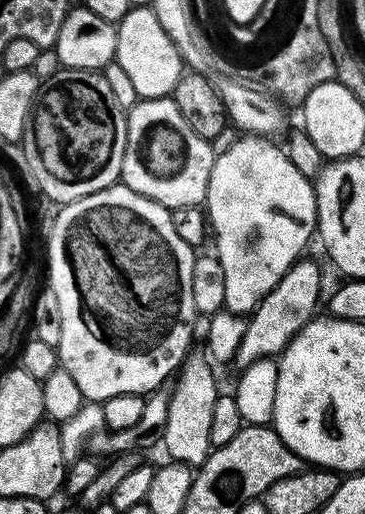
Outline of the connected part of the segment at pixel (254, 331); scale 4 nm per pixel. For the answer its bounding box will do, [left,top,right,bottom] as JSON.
[233,262,323,368]

